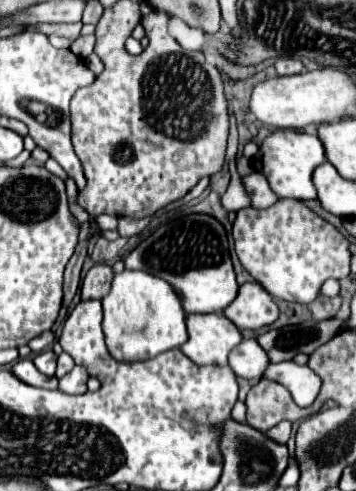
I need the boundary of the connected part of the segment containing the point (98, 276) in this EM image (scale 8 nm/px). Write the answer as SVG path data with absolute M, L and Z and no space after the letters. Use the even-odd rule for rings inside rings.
M94 264L82 280L82 300L104 298L104 294L108 294L108 290L110 290L112 276L114 276L114 272L108 264Z

